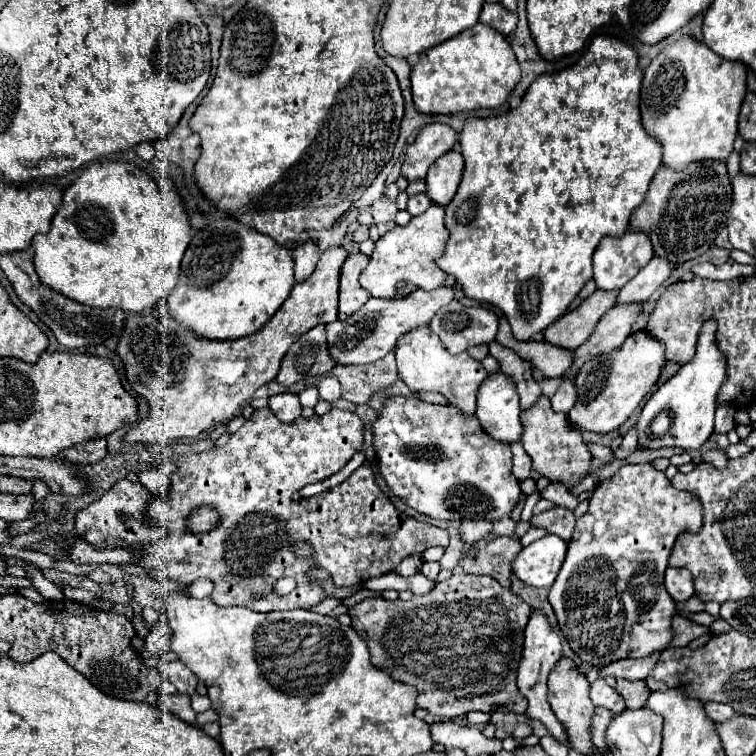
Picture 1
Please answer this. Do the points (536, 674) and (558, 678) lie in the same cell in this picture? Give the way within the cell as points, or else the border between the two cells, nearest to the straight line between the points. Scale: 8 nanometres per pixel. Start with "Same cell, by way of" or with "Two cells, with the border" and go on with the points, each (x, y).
Two cells, with the border (562, 656), (555, 663), (548, 676), (548, 700), (555, 715), (563, 723), (565, 729), (567, 729), (572, 743), (572, 750)

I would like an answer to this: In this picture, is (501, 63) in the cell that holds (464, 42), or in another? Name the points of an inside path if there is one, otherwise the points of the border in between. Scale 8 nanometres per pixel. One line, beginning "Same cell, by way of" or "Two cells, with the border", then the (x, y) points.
Same cell, by way of (488, 56), (502, 60)

